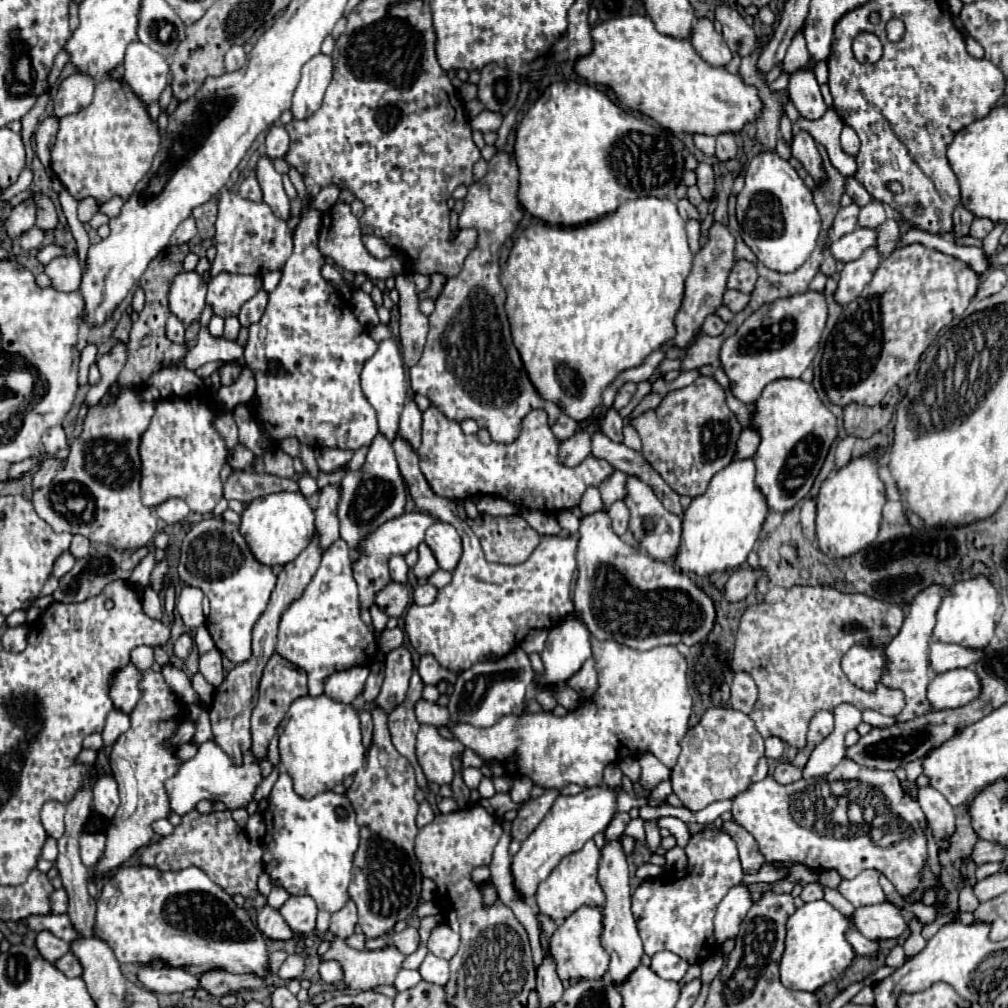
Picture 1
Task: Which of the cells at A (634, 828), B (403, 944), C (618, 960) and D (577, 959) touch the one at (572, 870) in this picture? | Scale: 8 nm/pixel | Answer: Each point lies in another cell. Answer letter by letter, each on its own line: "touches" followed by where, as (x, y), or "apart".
A: apart
B: apart
C: touches (599, 880)
D: touches (577, 909)

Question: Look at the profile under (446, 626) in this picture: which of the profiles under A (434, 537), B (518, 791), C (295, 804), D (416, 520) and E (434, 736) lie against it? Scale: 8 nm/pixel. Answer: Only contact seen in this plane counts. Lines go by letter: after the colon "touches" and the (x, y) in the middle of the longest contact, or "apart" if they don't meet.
A: touches (459, 537)
B: apart
C: apart
D: touches (425, 512)
E: apart

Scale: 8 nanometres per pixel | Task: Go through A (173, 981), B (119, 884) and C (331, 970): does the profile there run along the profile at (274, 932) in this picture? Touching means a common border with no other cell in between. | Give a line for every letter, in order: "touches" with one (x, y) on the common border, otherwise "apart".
A: apart
B: touches (261, 932)
C: apart

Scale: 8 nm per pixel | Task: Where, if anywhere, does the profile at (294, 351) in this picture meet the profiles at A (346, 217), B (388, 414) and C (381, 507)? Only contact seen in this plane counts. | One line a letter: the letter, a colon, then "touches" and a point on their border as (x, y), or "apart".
A: touches (318, 237)
B: touches (363, 391)
C: touches (373, 438)

